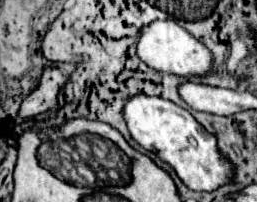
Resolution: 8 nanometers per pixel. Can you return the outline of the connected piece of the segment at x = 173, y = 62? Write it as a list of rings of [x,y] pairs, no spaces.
[[[155,20],[141,30],[141,38],[137,44],[137,56],[151,68],[167,74],[175,74],[181,78],[187,76],[207,76],[211,72],[213,56],[205,44],[195,40],[185,28],[181,28],[175,20]]]

